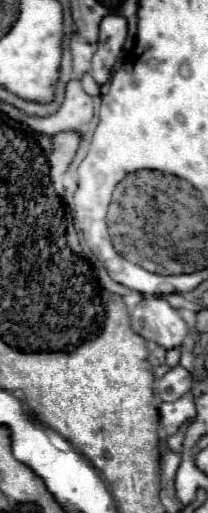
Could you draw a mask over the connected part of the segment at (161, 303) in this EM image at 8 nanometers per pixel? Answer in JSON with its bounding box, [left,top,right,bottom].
[131,297,187,349]

